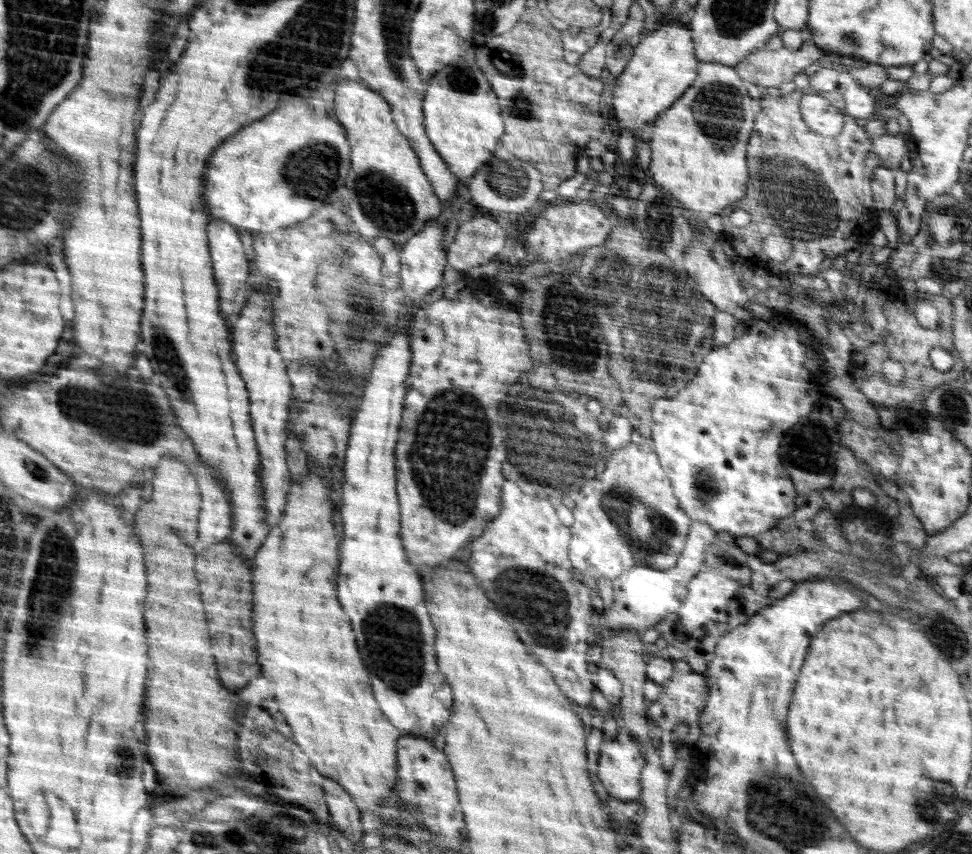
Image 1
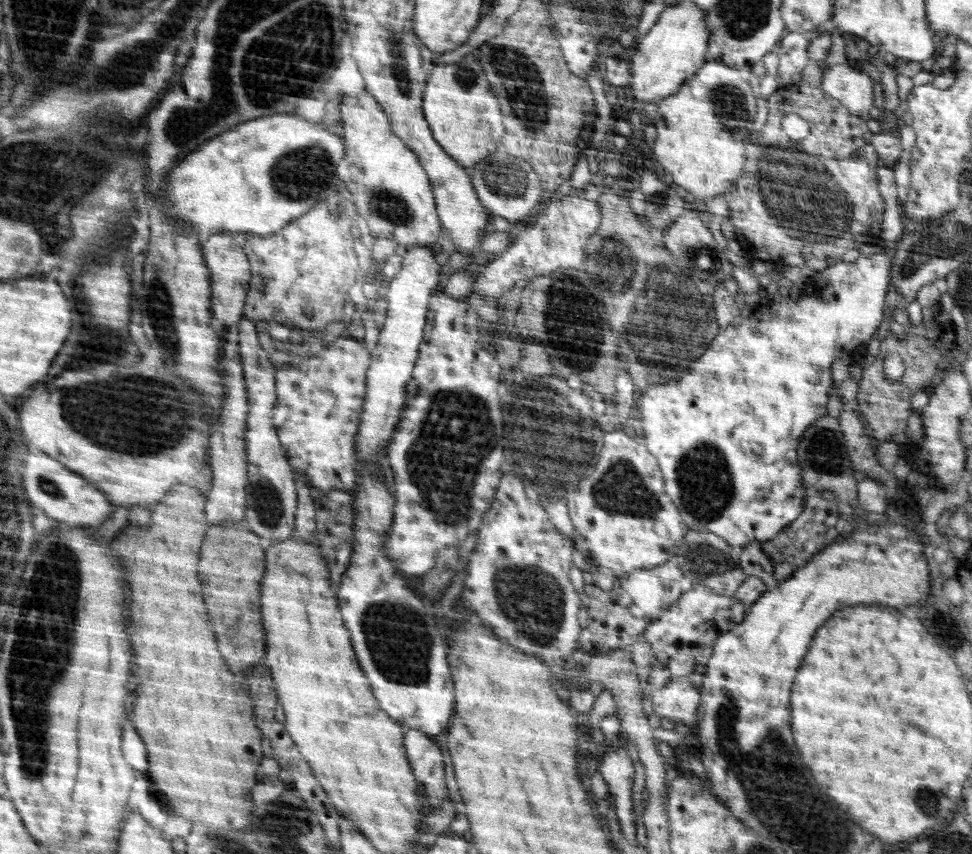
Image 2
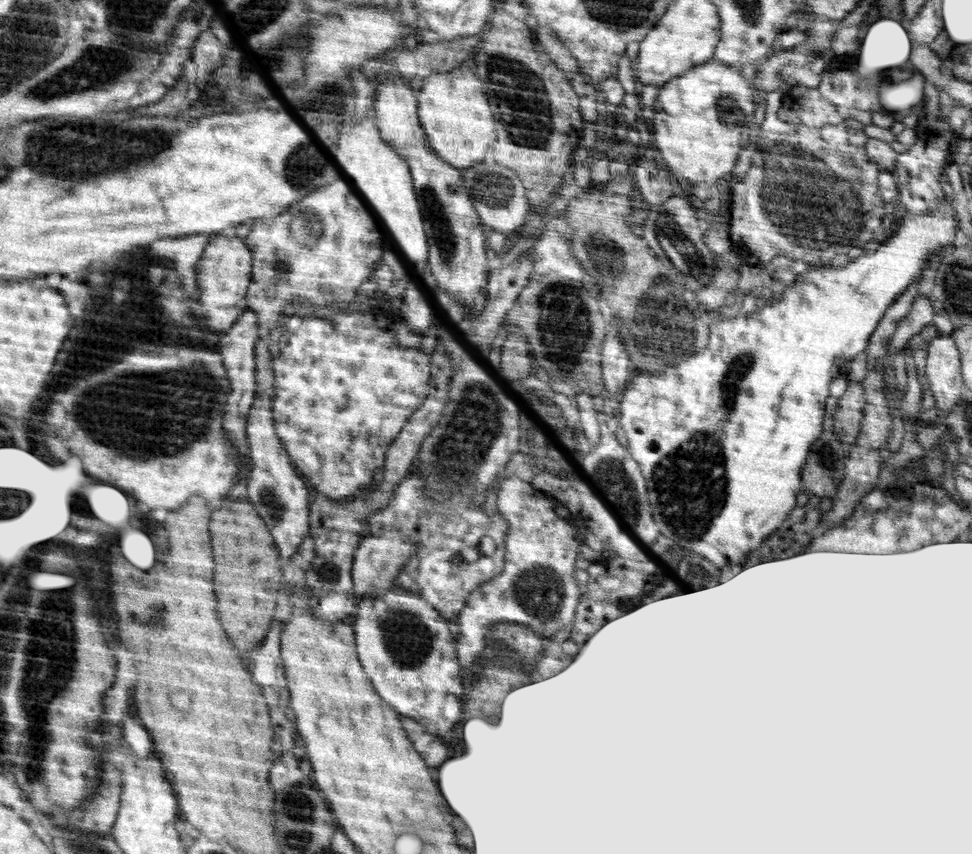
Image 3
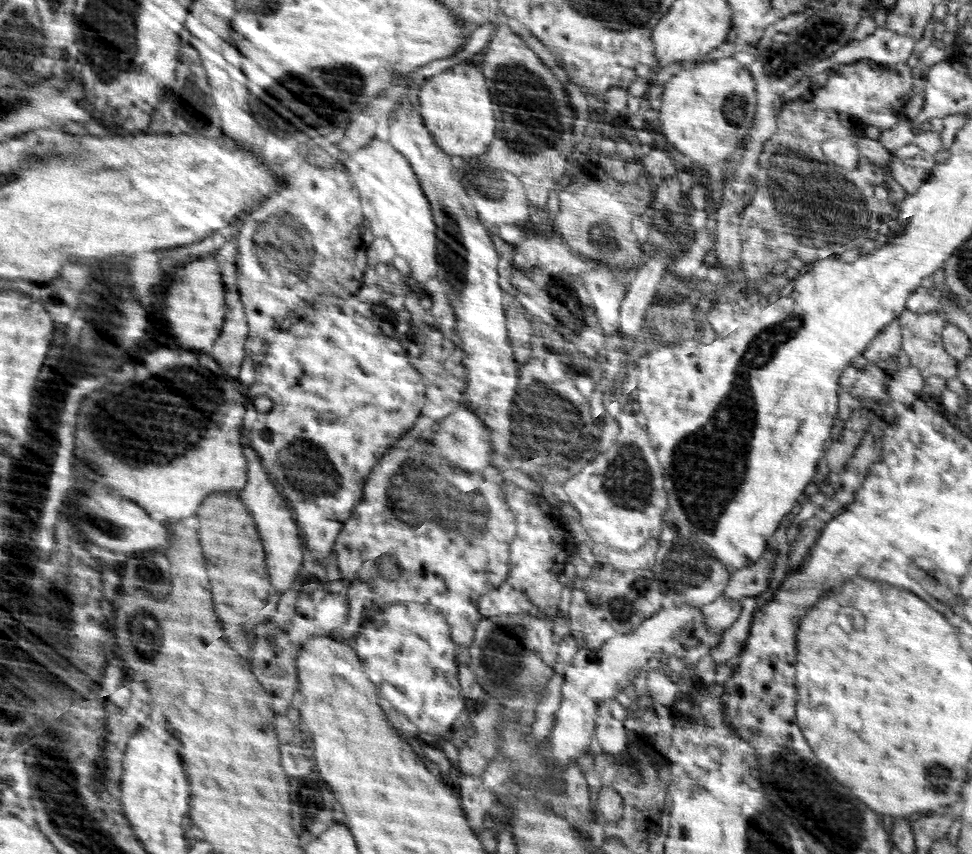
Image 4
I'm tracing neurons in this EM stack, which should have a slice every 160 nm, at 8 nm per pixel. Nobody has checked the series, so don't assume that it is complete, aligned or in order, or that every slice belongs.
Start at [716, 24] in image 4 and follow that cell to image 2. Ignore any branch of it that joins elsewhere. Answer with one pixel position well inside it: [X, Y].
[678, 47]

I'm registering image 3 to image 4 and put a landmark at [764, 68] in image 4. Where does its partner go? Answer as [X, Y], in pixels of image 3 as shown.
[767, 67]

